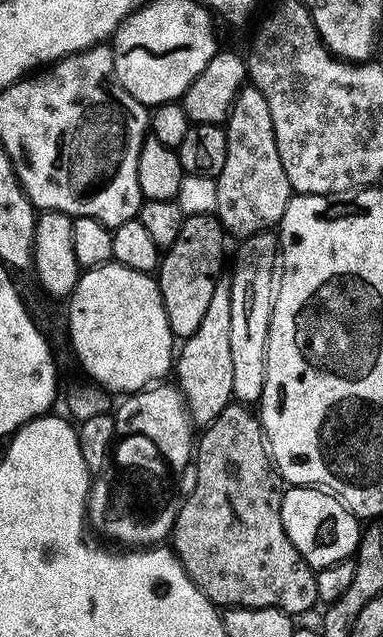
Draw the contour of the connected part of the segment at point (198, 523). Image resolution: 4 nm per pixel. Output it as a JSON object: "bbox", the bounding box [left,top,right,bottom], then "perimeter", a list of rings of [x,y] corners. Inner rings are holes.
{"bbox":[172,405,319,617],"perimeter":[[[232,405],[216,417],[216,421],[210,424],[201,432],[200,438],[196,443],[196,466],[198,468],[198,480],[196,489],[189,492],[185,497],[186,504],[181,504],[178,512],[178,520],[174,523],[172,532],[172,550],[182,562],[182,568],[188,573],[188,577],[195,585],[210,598],[210,602],[219,609],[233,609],[236,607],[247,607],[248,609],[280,609],[287,611],[290,615],[301,617],[306,615],[314,606],[319,606],[318,597],[318,577],[314,568],[307,565],[304,557],[292,545],[288,533],[284,529],[284,517],[282,516],[282,496],[284,494],[284,484],[282,476],[278,473],[278,468],[274,466],[274,461],[270,457],[270,449],[266,445],[266,434],[262,428],[261,418],[254,415],[249,406]]]}

